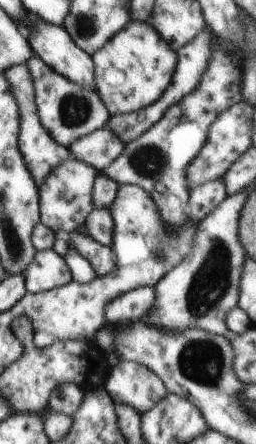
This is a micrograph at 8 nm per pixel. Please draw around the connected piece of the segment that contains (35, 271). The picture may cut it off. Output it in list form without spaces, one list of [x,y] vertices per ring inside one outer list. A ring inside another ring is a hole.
[[[52,248],[38,251],[23,276],[25,289],[31,293],[49,291],[72,281],[65,257]]]

